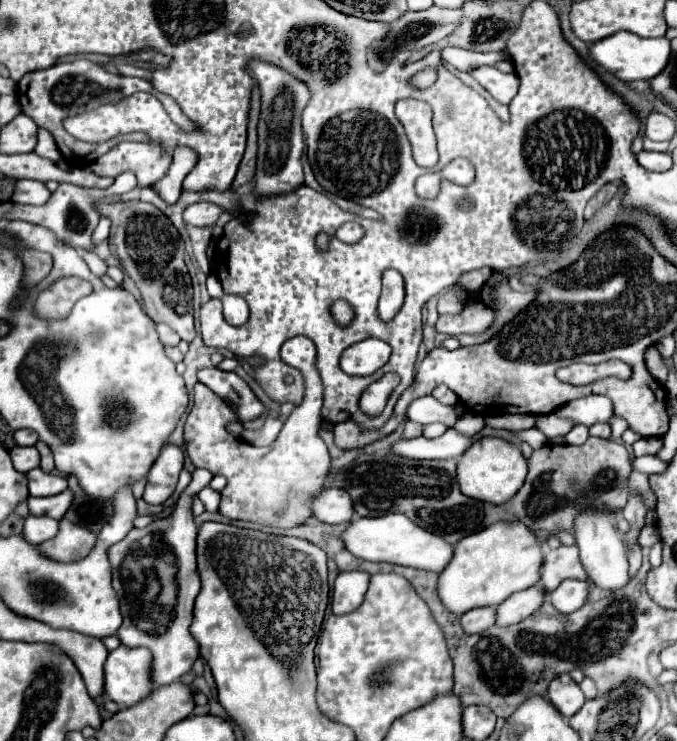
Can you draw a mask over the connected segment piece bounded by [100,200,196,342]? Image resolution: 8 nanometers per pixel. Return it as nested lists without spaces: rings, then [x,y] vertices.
[[[140,200],[100,204],[100,212],[112,220],[110,244],[112,248],[116,246],[122,268],[140,290],[146,314],[154,322],[168,324],[184,342],[192,342],[196,338],[192,282],[184,264],[184,242],[178,230],[156,206]]]

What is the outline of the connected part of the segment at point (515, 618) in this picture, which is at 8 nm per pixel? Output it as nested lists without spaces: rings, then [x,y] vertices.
[[[534,586],[534,588],[526,588],[522,592],[518,592],[518,596],[510,596],[510,600],[506,600],[506,604],[498,606],[498,626],[510,626],[510,624],[518,624],[524,618],[528,618],[530,614],[534,614],[546,600],[548,592],[542,586]]]

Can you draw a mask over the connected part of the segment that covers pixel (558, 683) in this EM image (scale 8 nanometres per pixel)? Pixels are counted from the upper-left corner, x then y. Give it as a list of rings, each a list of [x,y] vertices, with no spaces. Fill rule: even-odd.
[[[568,674],[556,676],[556,678],[550,682],[546,698],[550,700],[550,704],[554,704],[554,708],[556,708],[564,718],[574,716],[574,712],[578,712],[578,708],[582,708],[582,704],[586,702],[580,686],[578,686]]]

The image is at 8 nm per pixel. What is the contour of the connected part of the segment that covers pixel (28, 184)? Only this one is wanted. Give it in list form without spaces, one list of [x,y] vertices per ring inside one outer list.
[[[16,180],[10,200],[18,202],[18,204],[44,204],[48,198],[50,198],[50,192],[42,182]]]

